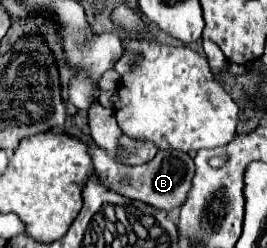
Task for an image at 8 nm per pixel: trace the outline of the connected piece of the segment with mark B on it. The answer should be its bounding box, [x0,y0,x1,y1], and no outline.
[65,128,195,210]

